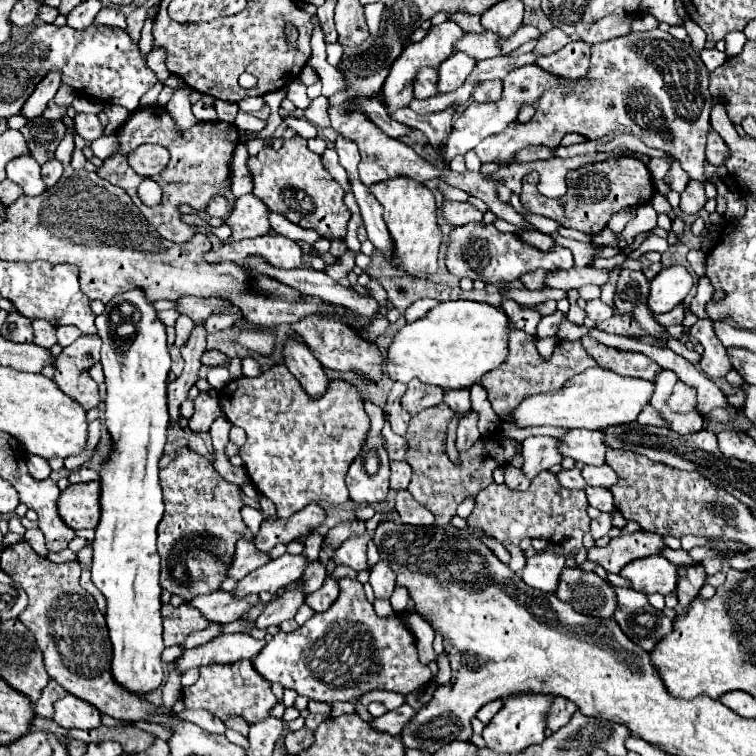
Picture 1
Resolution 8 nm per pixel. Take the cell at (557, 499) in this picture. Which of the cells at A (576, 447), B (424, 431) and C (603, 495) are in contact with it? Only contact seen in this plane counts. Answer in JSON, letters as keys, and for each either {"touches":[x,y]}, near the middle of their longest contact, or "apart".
{"A":"apart","B":{"touches":[483,487]},"C":{"touches":[586,497]}}

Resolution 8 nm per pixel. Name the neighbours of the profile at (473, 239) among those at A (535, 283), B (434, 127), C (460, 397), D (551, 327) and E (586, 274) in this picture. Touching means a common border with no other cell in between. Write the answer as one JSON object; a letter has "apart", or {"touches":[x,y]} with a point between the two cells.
{"A":{"touches":[533,271]},"B":"apart","C":"apart","D":"apart","E":{"touches":[560,268]}}

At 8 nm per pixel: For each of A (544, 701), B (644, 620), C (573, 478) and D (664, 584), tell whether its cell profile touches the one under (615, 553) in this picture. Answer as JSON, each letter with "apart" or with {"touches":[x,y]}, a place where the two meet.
{"A":"apart","B":{"touches":[602,568]},"C":"apart","D":{"touches":[636,559]}}

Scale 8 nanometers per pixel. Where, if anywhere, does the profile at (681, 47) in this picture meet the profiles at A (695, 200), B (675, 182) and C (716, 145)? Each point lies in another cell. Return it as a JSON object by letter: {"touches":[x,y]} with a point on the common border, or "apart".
{"A":{"touches":[697,180]},"B":{"touches":[683,169]},"C":{"touches":[705,144]}}

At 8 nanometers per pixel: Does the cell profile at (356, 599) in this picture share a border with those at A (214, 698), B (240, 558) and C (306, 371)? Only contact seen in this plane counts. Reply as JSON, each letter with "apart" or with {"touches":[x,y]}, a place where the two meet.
{"A":{"touches":[258,672]},"B":"apart","C":"apart"}

